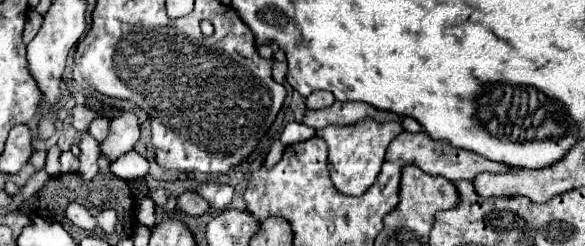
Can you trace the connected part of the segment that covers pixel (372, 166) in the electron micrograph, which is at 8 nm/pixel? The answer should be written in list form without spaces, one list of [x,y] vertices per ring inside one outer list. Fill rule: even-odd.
[[[372,119],[346,127],[328,125],[324,129],[318,129],[316,137],[322,137],[328,145],[328,171],[336,191],[348,197],[362,195],[376,181],[380,167],[384,163],[384,153],[392,139],[398,137],[398,133],[402,133],[400,123],[376,123]]]

